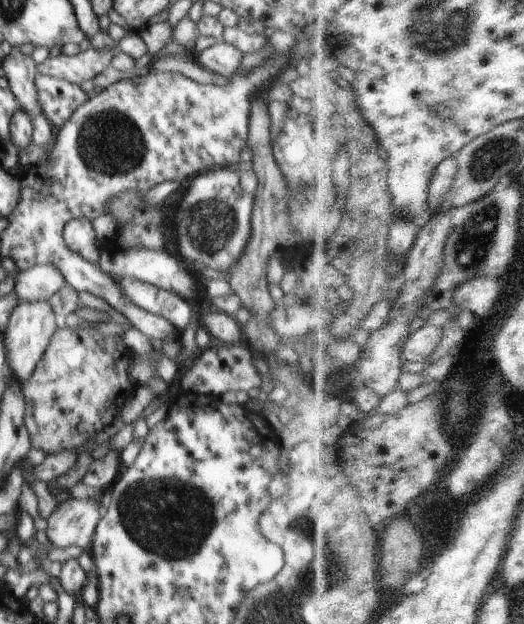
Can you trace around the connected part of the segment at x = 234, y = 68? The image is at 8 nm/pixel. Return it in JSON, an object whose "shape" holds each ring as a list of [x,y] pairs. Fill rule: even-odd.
{"shape":[[[222,40],[195,55],[202,69],[228,77],[237,74],[244,54],[232,44]]]}

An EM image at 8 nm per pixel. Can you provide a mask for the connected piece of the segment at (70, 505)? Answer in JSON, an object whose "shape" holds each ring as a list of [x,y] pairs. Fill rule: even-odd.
{"shape":[[[73,498],[63,499],[57,504],[57,508],[50,514],[46,535],[54,547],[64,548],[73,546],[90,549],[94,537],[94,530],[102,518],[104,503],[98,503],[94,498]]]}

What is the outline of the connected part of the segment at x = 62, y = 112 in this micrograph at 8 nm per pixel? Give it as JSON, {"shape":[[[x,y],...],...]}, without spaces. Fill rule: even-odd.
{"shape":[[[38,73],[35,86],[42,113],[51,126],[56,126],[56,128],[61,128],[72,117],[72,114],[89,99],[80,85],[57,77]]]}

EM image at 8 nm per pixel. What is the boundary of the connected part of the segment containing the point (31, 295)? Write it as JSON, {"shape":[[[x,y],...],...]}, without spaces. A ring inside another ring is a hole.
{"shape":[[[43,263],[19,271],[14,292],[17,301],[52,301],[58,290],[66,284],[61,271],[52,264]]]}

